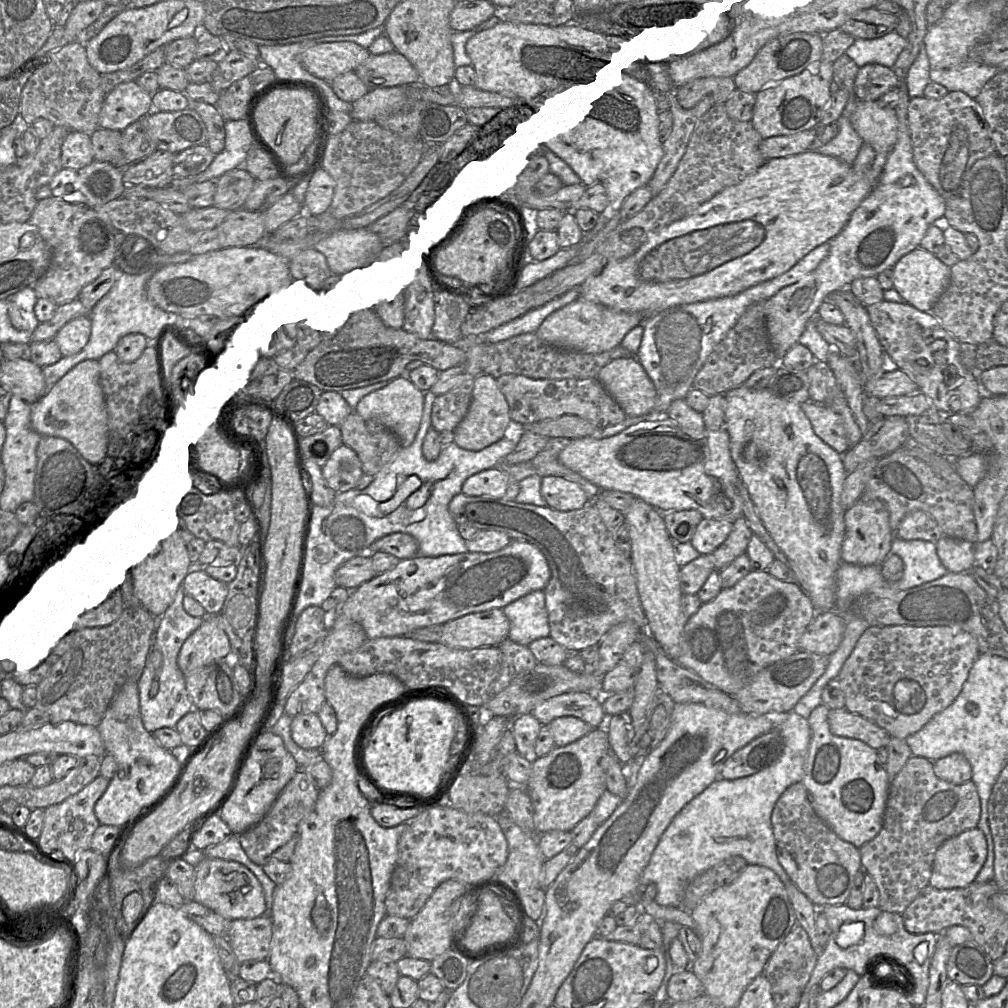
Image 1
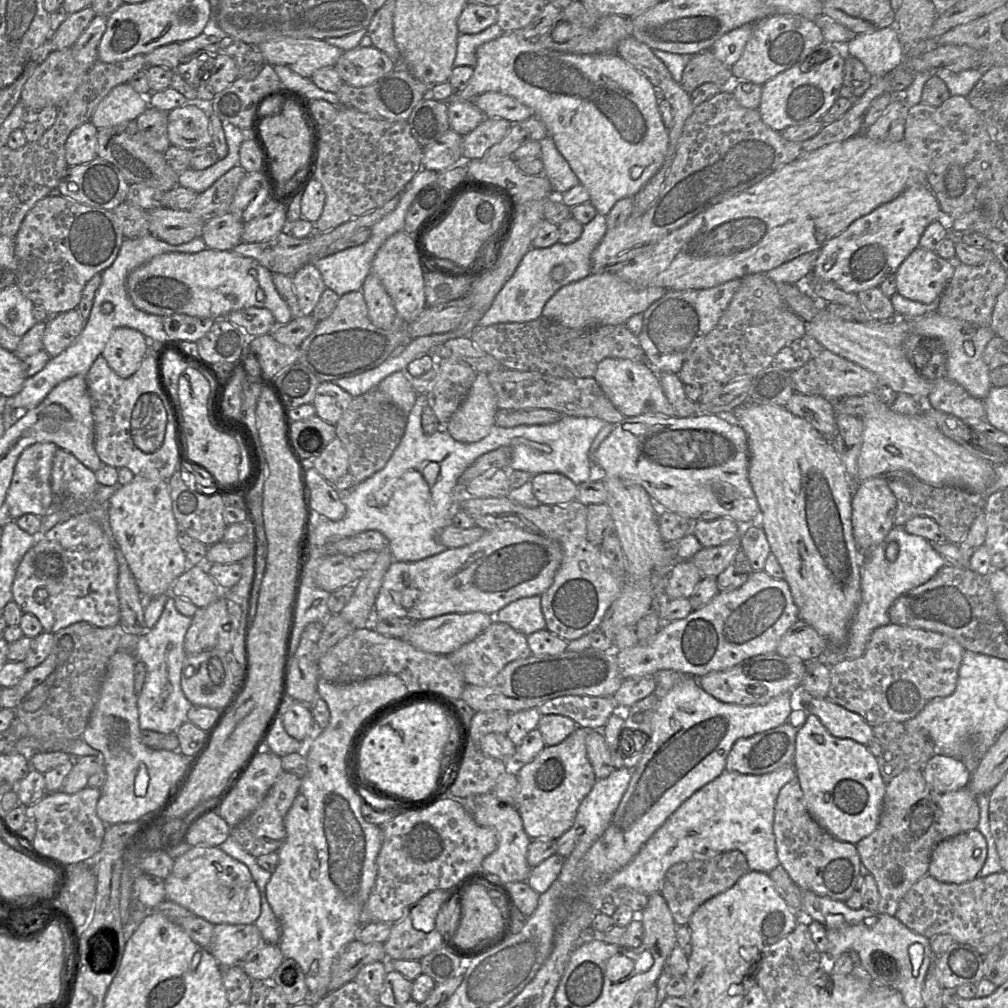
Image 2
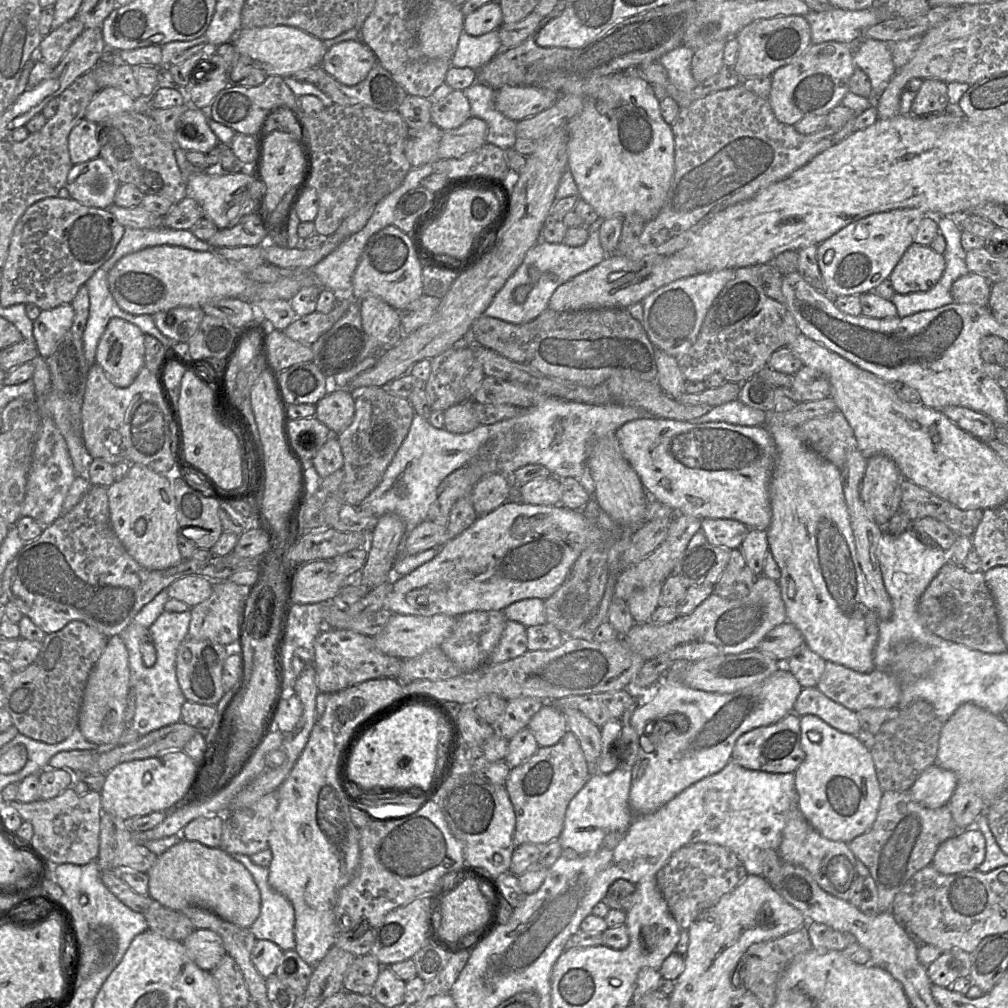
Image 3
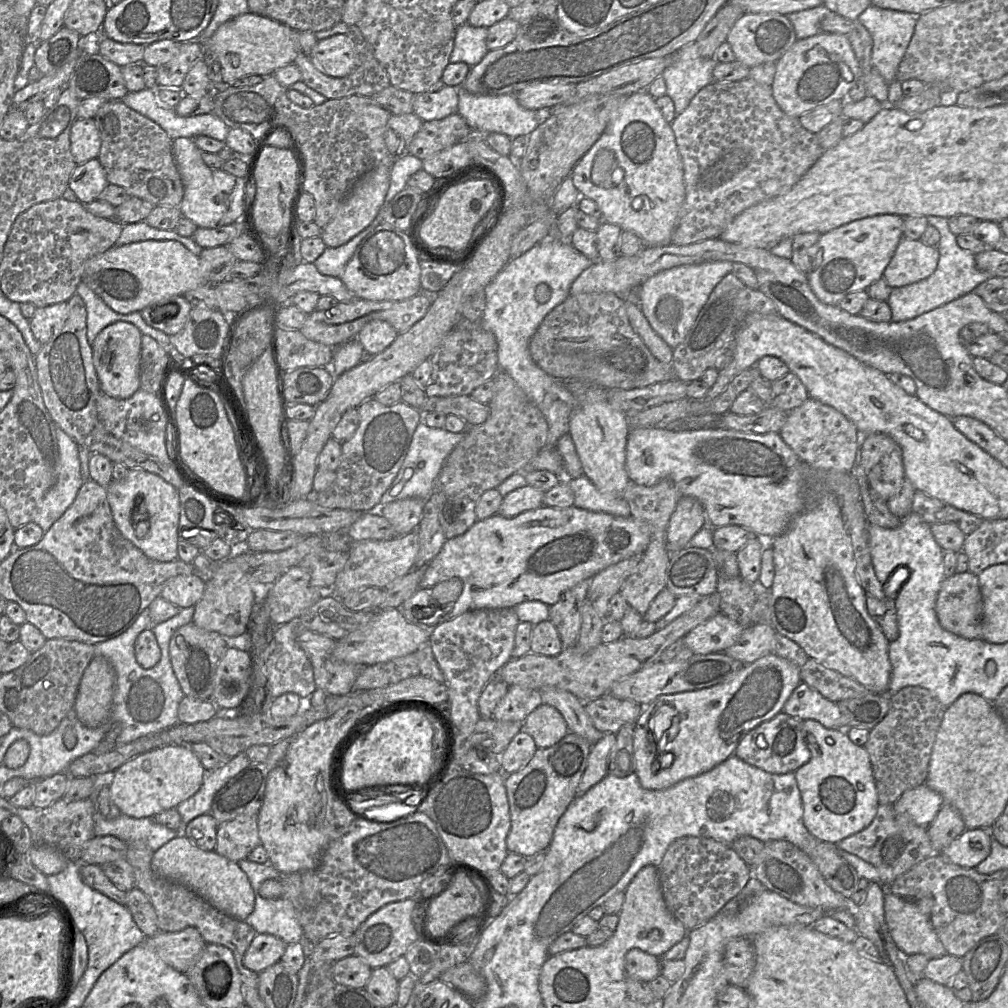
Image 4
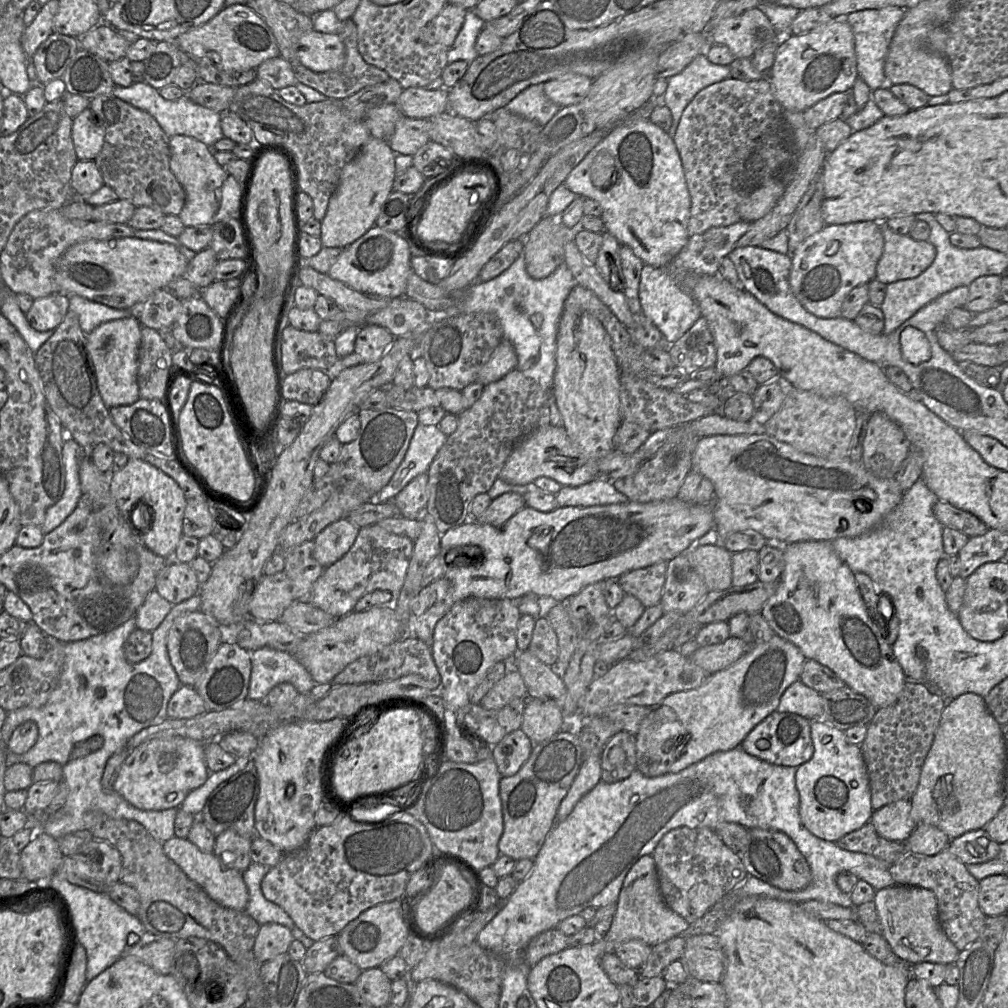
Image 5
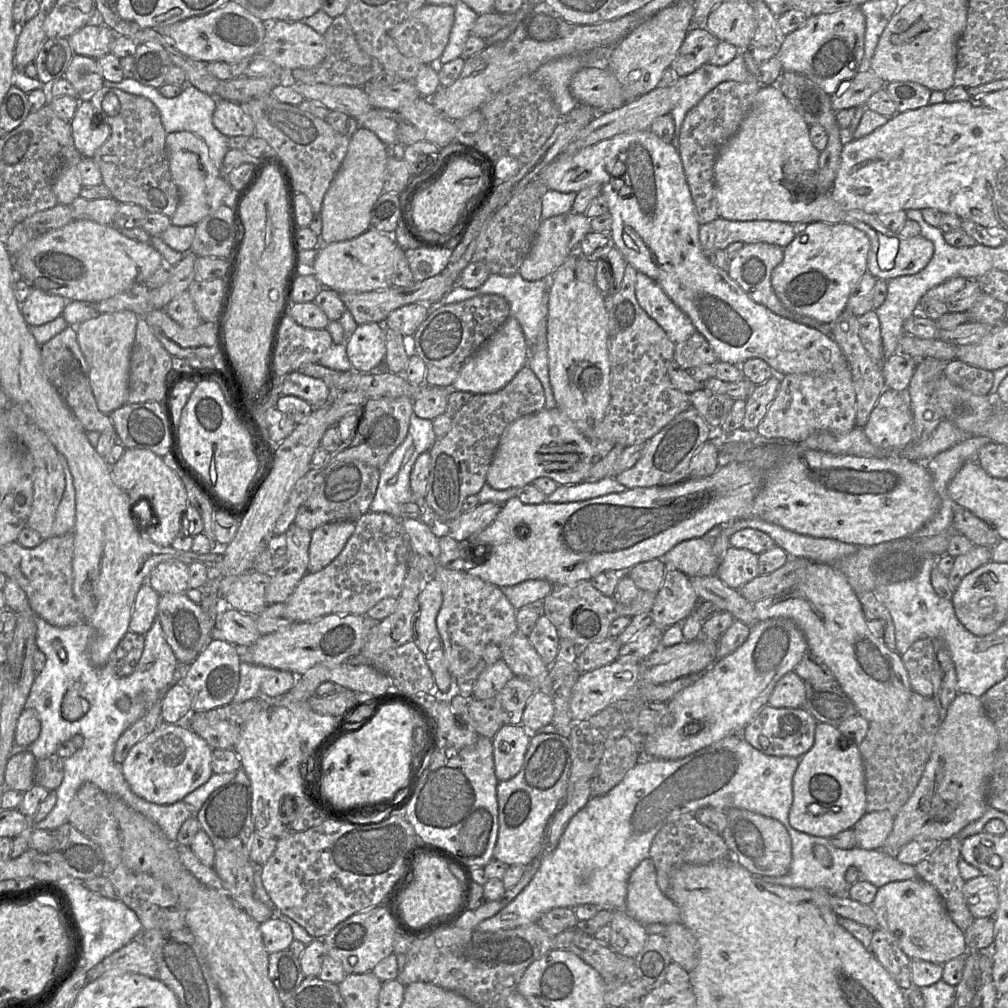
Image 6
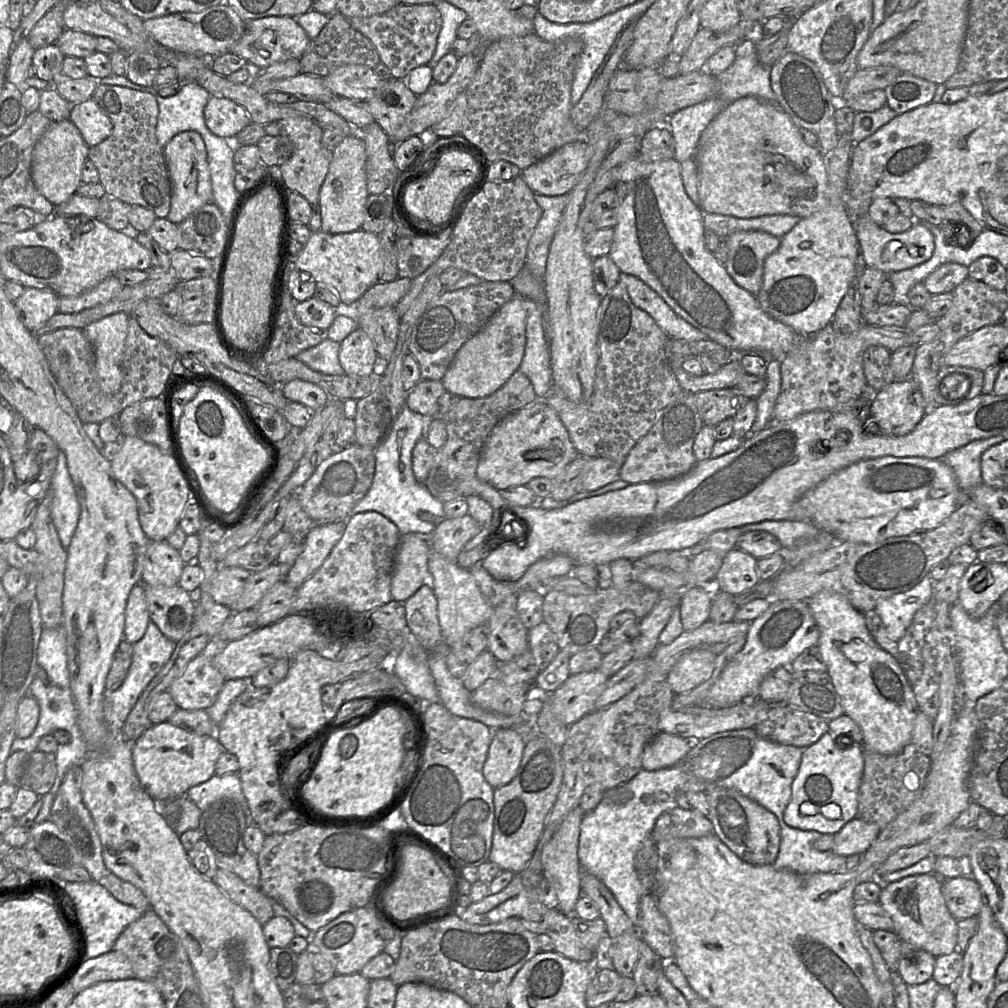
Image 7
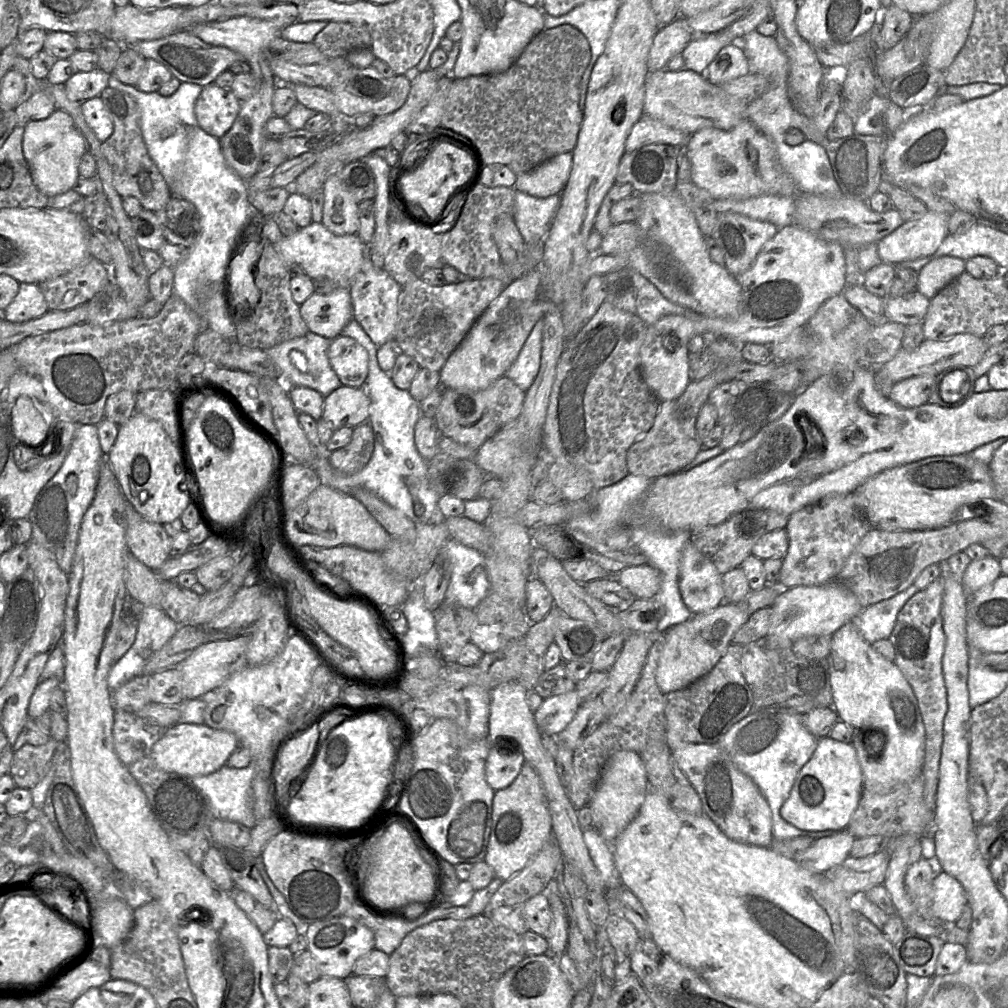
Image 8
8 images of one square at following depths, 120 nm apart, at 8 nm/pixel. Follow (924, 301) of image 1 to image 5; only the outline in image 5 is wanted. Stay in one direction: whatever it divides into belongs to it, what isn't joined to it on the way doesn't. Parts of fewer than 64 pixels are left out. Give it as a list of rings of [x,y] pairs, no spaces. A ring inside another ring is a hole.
[[[882,223],[883,253],[877,263],[876,276],[880,282],[890,284],[915,278],[923,273],[936,258],[936,247],[928,240],[915,240],[900,235]]]

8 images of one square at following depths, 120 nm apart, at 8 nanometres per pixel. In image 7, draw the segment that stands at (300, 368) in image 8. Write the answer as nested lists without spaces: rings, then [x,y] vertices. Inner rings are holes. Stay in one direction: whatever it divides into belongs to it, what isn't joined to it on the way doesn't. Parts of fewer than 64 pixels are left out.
[[[328,337],[316,346],[306,349],[296,356],[296,359],[311,369],[328,375],[345,375],[339,361],[340,343]]]

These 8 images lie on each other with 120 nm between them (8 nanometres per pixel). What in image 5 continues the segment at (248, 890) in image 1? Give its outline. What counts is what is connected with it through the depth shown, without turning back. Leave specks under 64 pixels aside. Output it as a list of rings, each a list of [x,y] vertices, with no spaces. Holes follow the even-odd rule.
[[[173,838],[163,843],[164,853],[174,861],[182,871],[198,884],[211,899],[218,904],[233,910],[244,911],[249,894],[243,879],[243,872],[225,868],[214,853],[204,853],[187,838]]]

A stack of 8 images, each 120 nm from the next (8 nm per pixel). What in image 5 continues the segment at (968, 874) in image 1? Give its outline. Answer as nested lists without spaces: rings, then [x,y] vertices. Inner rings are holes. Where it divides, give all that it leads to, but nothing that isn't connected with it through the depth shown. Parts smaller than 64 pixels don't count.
[[[978,829],[951,839],[947,848],[967,865],[994,859],[999,853],[1000,844],[995,842],[985,829]]]

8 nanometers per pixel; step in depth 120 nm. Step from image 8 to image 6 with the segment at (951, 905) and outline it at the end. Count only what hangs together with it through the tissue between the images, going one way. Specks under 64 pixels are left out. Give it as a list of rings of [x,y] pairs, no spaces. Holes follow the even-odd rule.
[[[985,875],[967,880],[963,894],[974,918],[994,917],[998,905],[998,890],[993,880]]]

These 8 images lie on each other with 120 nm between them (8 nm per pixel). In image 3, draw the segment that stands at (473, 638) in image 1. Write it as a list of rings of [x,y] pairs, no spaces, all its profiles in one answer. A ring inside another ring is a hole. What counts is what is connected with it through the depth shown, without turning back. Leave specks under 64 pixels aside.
[[[392,614],[374,641],[386,655],[399,659],[417,657],[439,647],[448,636],[456,617],[447,615],[414,616]]]

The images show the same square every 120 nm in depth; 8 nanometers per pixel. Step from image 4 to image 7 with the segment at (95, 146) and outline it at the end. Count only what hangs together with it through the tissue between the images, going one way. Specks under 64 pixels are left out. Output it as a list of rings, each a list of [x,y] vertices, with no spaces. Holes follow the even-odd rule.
[[[93,98],[72,105],[69,119],[90,148],[104,141],[113,131],[112,121]]]

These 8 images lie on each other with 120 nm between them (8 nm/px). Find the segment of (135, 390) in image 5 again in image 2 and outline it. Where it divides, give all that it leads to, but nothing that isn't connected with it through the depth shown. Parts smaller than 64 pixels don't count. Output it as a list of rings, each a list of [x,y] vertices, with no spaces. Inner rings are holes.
[[[127,327],[113,331],[102,353],[110,368],[121,378],[132,376],[146,355],[146,337]]]

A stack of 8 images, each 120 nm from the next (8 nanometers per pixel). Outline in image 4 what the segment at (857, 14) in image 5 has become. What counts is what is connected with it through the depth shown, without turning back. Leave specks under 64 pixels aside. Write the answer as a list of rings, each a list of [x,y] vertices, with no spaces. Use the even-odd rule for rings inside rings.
[[[869,6],[855,20],[863,24],[873,39],[871,64],[889,84],[896,80],[898,68],[902,62],[919,15],[891,9]]]

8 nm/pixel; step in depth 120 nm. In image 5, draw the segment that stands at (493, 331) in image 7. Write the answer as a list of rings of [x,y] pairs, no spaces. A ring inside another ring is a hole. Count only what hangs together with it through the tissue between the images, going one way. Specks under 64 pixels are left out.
[[[502,338],[490,359],[479,371],[476,382],[486,386],[498,381],[517,366],[517,355],[513,345]]]

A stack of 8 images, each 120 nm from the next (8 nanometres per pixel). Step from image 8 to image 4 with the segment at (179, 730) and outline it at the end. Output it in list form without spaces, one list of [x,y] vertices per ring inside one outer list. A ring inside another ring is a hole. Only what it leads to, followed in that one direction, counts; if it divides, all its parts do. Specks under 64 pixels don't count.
[[[167,745],[127,761],[113,775],[107,776],[107,783],[111,798],[121,814],[132,818],[146,818],[176,808],[189,799],[200,789],[206,773],[189,745]]]

